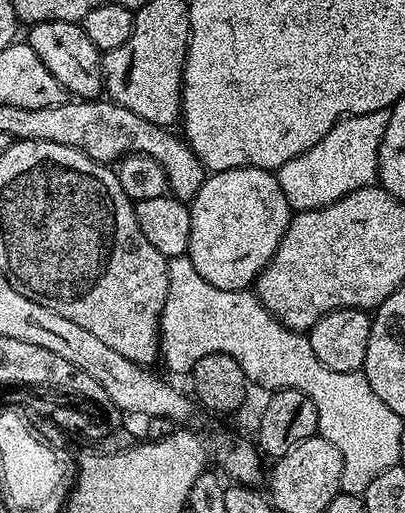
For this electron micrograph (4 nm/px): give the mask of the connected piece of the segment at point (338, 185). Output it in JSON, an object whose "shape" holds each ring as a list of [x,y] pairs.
{"shape":[[[389,109],[346,116],[331,126],[311,150],[291,158],[275,175],[290,209],[306,212],[339,202],[347,194],[368,188],[377,180],[381,136],[387,130]]]}

